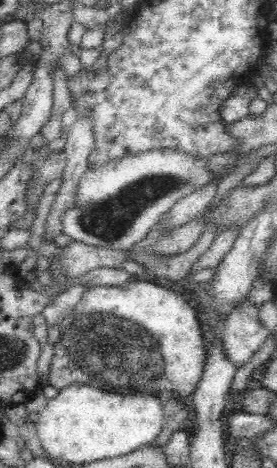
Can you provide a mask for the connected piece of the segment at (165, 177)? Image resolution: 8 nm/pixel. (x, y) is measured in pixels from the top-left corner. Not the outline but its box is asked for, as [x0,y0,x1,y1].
[60,141,250,252]

